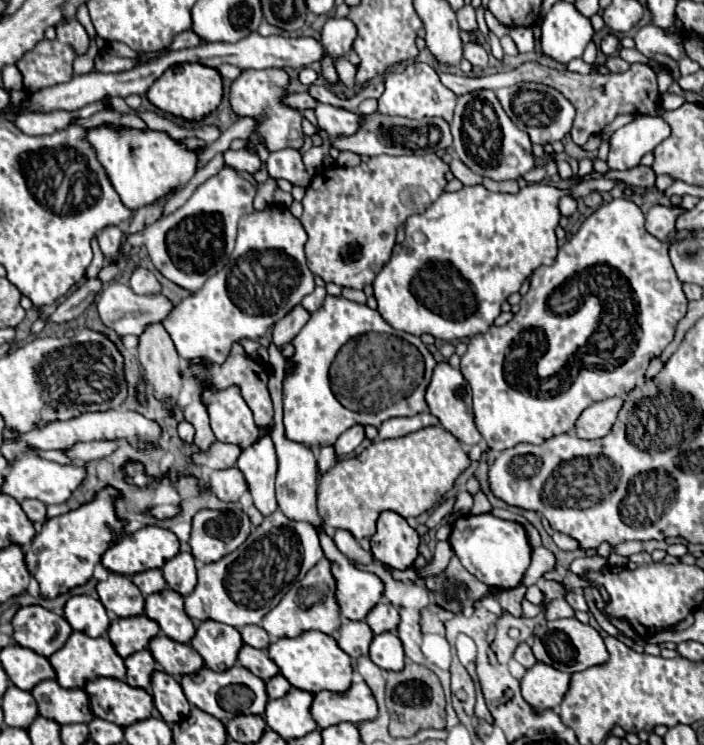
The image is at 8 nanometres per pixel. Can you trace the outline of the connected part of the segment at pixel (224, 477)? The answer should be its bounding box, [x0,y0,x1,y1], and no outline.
[210,467,248,501]

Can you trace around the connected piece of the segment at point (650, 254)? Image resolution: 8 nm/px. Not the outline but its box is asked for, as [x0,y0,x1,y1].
[460,197,688,451]

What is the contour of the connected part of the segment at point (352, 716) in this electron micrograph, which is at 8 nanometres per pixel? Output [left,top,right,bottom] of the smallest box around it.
[310,675,378,729]

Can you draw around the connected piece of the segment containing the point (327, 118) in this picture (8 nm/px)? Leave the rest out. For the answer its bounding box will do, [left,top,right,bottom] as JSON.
[314,103,360,137]

